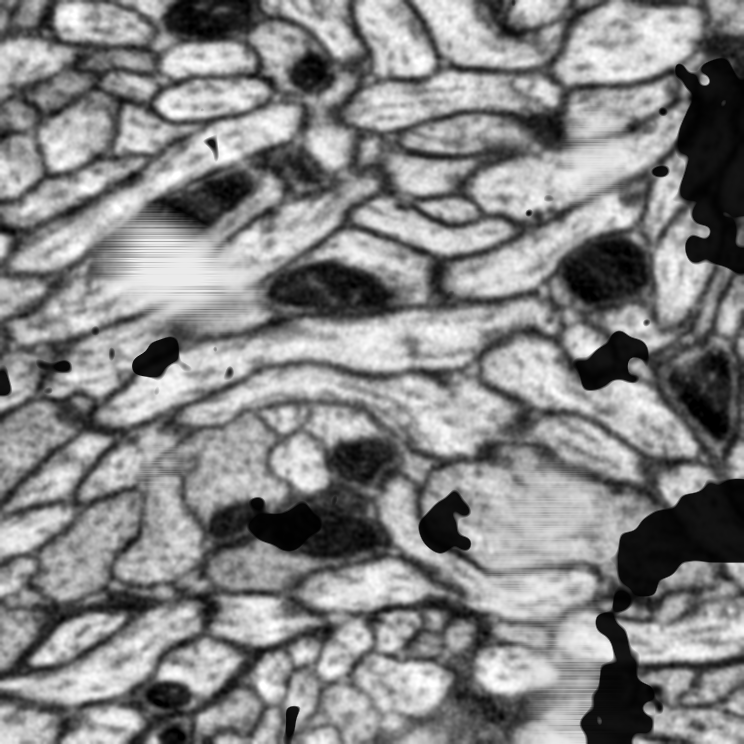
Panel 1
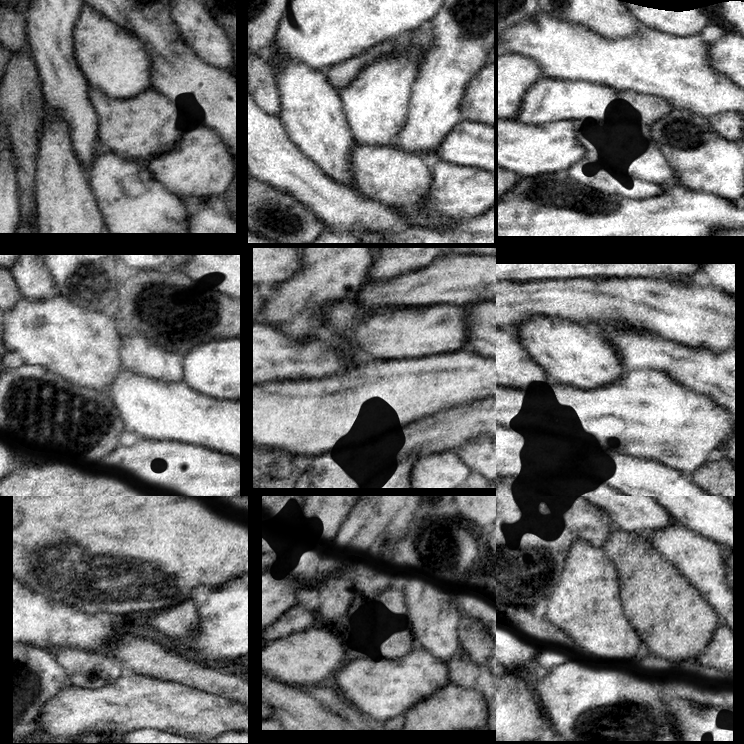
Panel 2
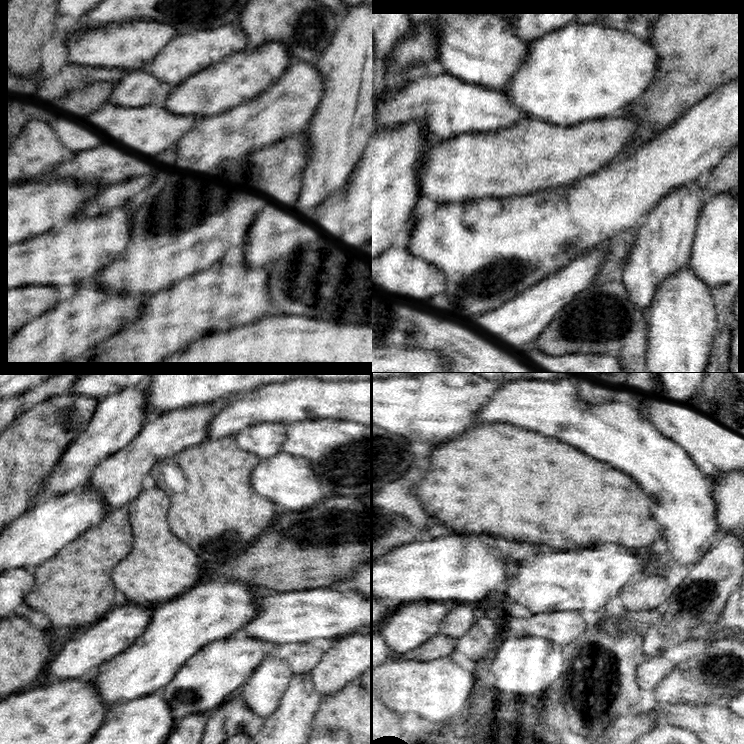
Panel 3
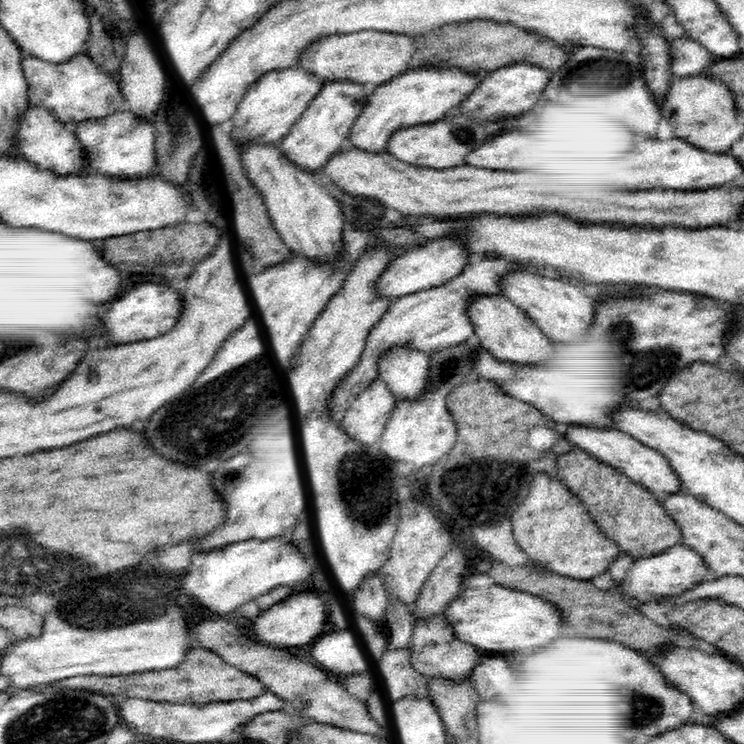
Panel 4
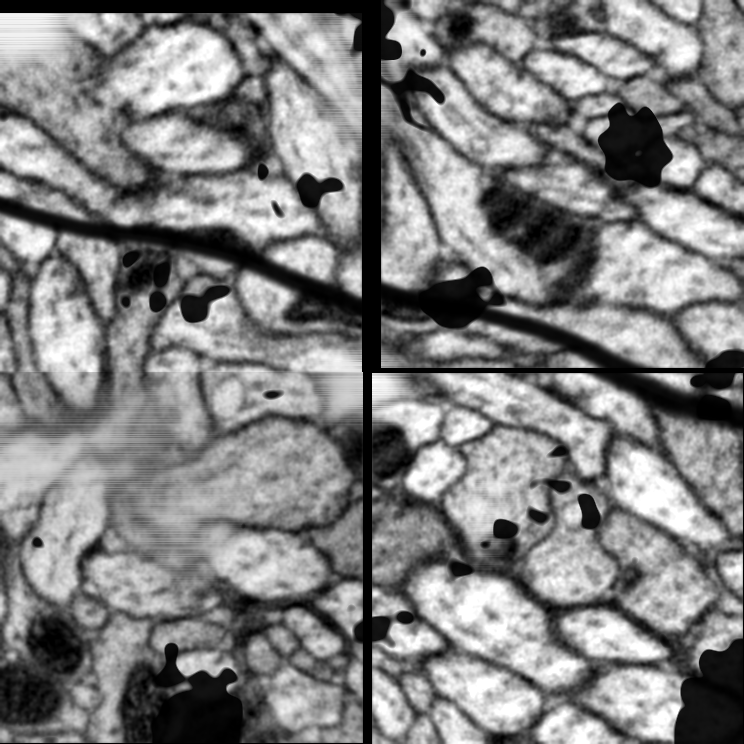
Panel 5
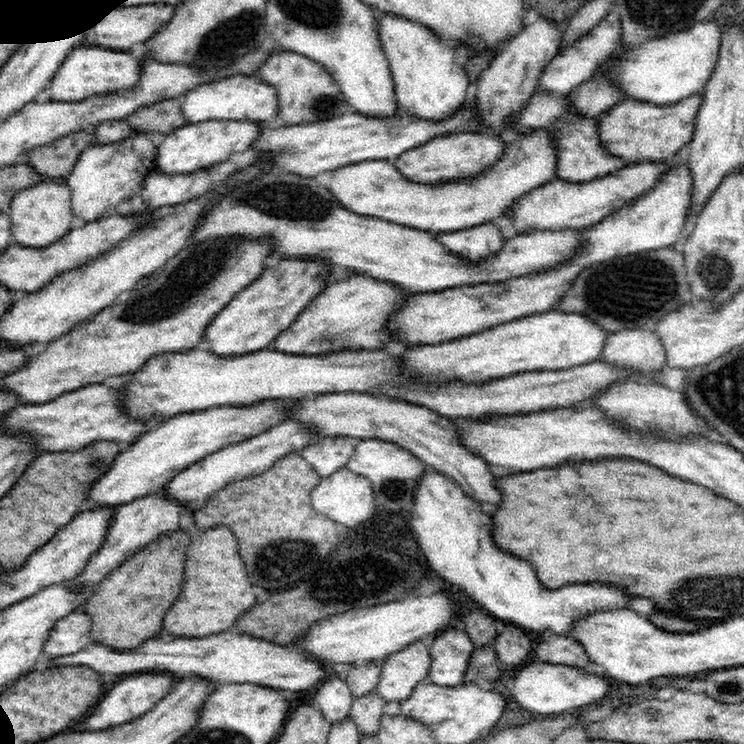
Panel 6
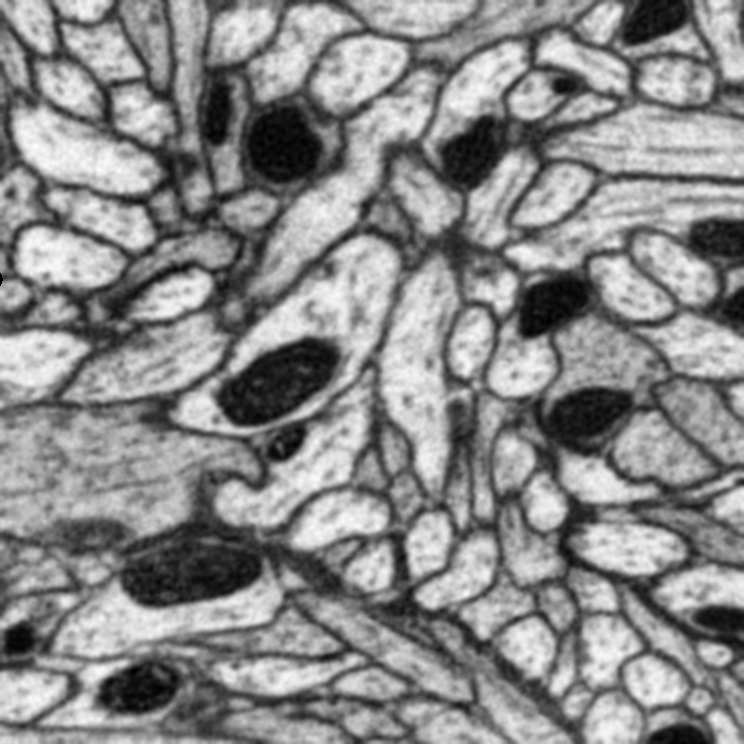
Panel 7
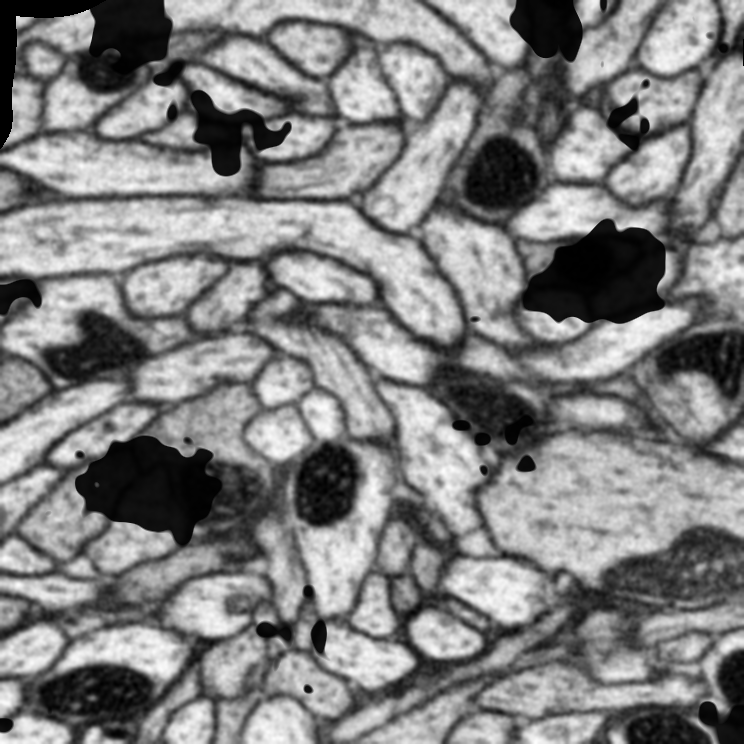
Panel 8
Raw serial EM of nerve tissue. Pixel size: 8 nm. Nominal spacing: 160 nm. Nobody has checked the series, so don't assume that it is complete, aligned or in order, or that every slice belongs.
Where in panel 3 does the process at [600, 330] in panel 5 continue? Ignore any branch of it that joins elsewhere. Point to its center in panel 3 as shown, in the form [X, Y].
[71, 329]

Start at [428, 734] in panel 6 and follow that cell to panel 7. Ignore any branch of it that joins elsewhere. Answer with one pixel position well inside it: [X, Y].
[489, 614]

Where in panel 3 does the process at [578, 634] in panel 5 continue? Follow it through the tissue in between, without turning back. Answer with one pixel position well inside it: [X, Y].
[102, 641]

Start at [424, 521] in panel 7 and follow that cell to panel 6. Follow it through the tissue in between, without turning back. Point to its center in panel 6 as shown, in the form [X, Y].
[448, 652]

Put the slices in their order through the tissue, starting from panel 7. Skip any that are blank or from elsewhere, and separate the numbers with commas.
7, 4, 8, 2, 6, 1, 3, 5

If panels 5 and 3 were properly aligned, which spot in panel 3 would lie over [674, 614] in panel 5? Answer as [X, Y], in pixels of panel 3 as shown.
[69, 624]

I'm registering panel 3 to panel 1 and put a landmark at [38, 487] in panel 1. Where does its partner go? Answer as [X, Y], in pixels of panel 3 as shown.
[25, 491]

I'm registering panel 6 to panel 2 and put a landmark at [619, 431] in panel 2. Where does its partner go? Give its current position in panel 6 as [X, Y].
[182, 401]

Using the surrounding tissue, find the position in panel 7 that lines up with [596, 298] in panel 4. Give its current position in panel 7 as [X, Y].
[694, 245]

